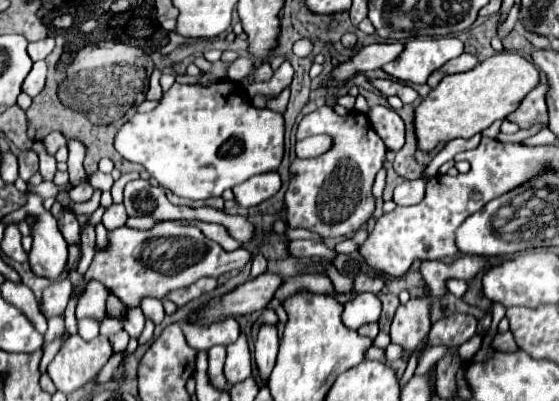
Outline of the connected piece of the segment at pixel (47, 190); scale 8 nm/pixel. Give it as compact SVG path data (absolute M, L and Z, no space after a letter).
M42 182L37 186L33 186L27 183L27 187L29 192L36 193L42 199L46 199L50 197L55 198L59 192L65 192L68 195L70 189L72 188L72 185L68 184L65 186L57 186L53 182Z

